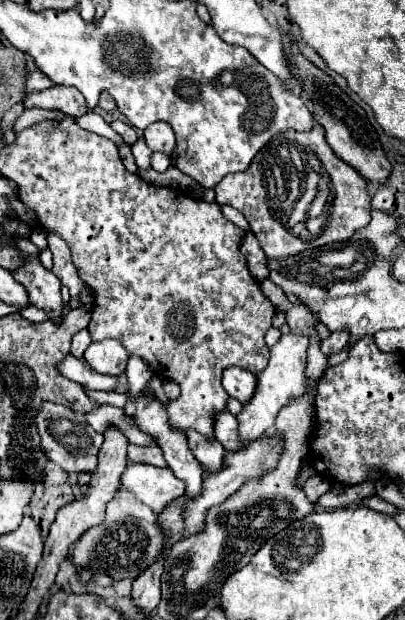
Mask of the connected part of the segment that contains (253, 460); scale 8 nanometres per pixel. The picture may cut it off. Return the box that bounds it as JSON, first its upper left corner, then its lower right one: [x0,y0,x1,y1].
[185,431,283,535]

